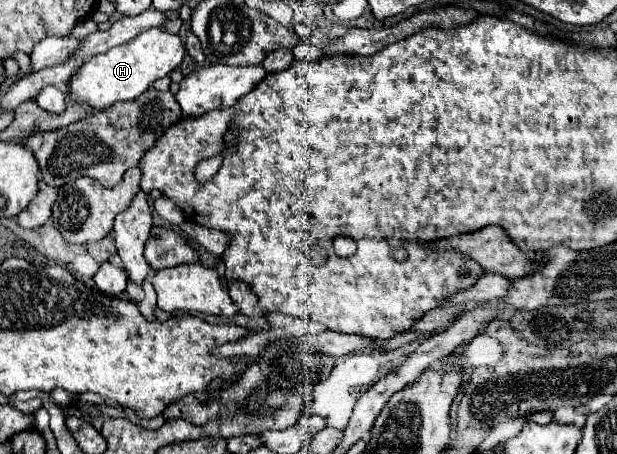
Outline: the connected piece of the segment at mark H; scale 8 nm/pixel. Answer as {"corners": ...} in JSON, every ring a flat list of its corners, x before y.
{"corners":[[154,26,144,30,134,38,134,42,126,42,108,50,102,56,94,56,80,66,80,70,70,80,70,94,68,98,74,102,84,102,94,110,102,110,112,106,118,100,134,100,142,92,146,92,158,78,168,76,176,70,184,60,186,48,178,34,164,30,164,26]]}

